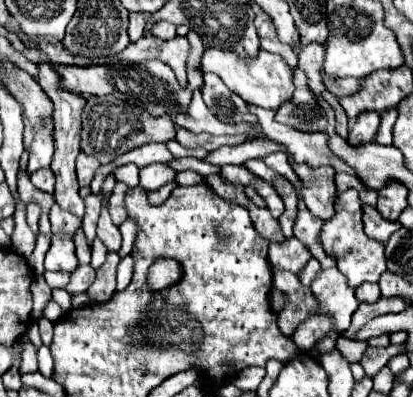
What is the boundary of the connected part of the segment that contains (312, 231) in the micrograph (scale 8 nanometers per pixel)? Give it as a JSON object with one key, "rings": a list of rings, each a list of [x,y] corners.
{"rings":[[[299,197],[299,203],[297,203],[297,219],[295,219],[295,227],[293,227],[293,233],[297,239],[305,241],[305,245],[309,245],[309,251],[313,253],[313,257],[321,263],[323,269],[327,267],[335,267],[335,261],[329,259],[325,255],[325,251],[321,249],[321,243],[319,243],[319,231],[323,227],[323,221],[319,217],[313,217],[303,199]]]}

